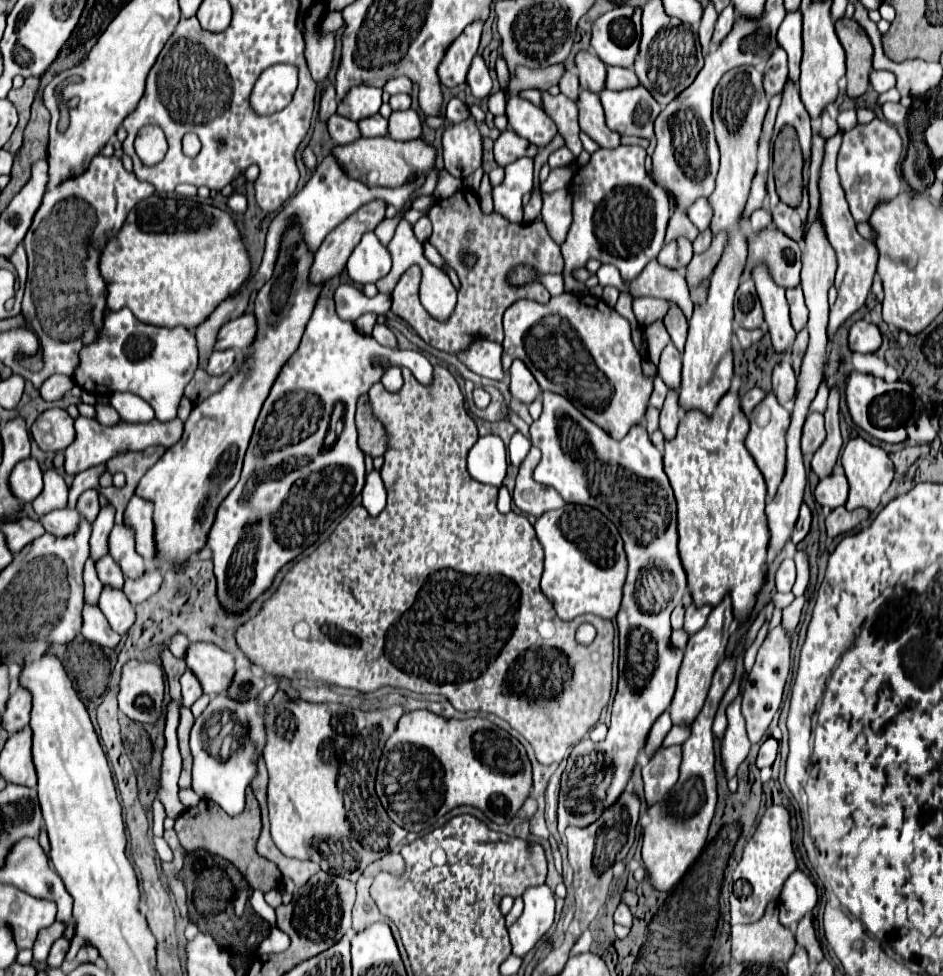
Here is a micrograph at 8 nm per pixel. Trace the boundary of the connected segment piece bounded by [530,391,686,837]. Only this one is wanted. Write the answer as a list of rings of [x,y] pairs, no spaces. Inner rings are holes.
[[[544,391],[544,411],[538,421],[530,425],[532,445],[542,451],[542,459],[538,467],[534,469],[534,481],[554,487],[566,503],[580,503],[598,509],[602,515],[606,515],[618,529],[624,551],[628,557],[628,575],[626,583],[622,587],[622,607],[616,615],[618,623],[618,637],[620,637],[620,679],[618,679],[618,691],[612,705],[612,719],[610,729],[604,741],[592,743],[592,741],[580,741],[570,757],[568,765],[562,773],[562,787],[560,787],[560,801],[558,801],[558,831],[564,837],[566,827],[576,825],[584,827],[596,821],[600,813],[620,797],[624,791],[632,769],[636,765],[636,757],[640,747],[646,743],[648,731],[652,723],[668,709],[674,689],[676,689],[676,675],[682,661],[682,651],[672,649],[670,645],[670,613],[672,609],[682,601],[682,595],[686,593],[686,573],[680,565],[678,549],[676,549],[676,501],[672,487],[668,483],[668,477],[662,469],[662,453],[652,445],[648,439],[648,433],[642,425],[636,425],[630,429],[628,437],[622,441],[614,441],[594,425],[590,419],[586,419],[566,397]]]

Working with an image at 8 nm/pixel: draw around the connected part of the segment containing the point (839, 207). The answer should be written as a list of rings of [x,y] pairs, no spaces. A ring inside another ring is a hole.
[[[839,130],[838,135],[834,135],[832,139],[826,141],[824,145],[824,159],[822,159],[822,167],[820,167],[820,181],[818,181],[818,191],[820,191],[820,221],[824,225],[824,233],[836,253],[836,261],[838,261],[838,269],[836,269],[836,291],[838,291],[838,299],[836,305],[830,311],[830,331],[834,333],[852,313],[856,313],[864,303],[866,297],[870,293],[872,287],[872,279],[876,273],[876,263],[878,263],[878,249],[874,243],[866,241],[860,237],[860,233],[856,231],[856,223],[852,221],[848,203],[844,199],[844,191],[840,187],[838,181],[838,173],[836,173],[836,157],[842,143],[843,131]]]

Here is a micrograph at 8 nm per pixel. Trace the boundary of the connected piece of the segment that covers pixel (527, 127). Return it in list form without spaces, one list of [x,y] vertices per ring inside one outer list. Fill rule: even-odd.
[[[510,95],[506,101],[506,117],[512,131],[538,147],[546,147],[558,133],[554,121],[536,105],[520,95]]]

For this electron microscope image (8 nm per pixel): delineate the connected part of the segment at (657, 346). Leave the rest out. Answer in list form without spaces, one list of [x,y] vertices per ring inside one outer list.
[[[656,321],[652,325],[648,325],[646,329],[646,337],[648,337],[648,359],[658,365],[662,349],[668,345],[670,337],[668,337],[668,331],[664,329],[664,323],[662,321]]]

